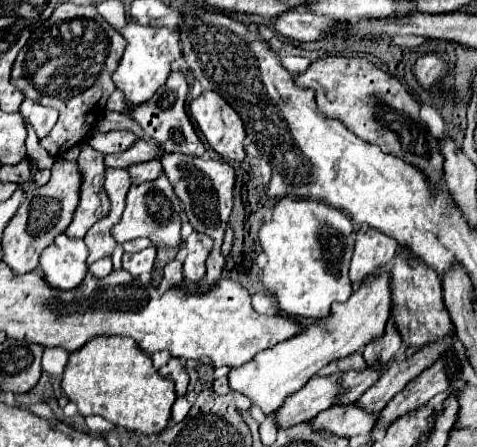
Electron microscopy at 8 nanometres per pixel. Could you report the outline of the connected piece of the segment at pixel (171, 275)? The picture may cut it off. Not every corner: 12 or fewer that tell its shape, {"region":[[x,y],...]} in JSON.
{"region":[[178,259],[162,269],[170,287],[180,287],[184,281],[182,263]]}

